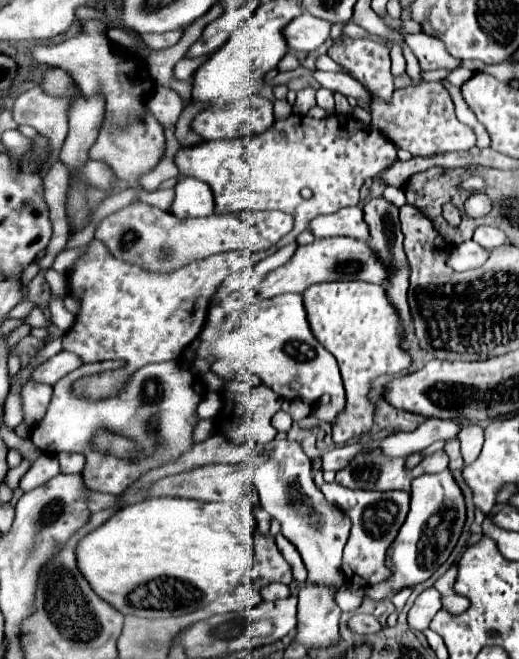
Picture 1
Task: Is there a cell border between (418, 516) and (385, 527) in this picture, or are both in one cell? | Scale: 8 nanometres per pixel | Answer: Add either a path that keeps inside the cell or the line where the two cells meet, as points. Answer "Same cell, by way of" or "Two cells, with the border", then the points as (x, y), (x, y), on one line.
Two cells, with the border (365, 588), (386, 582), (386, 580), (391, 578), (391, 568), (387, 567), (386, 564), (387, 551), (397, 538), (407, 518), (410, 509), (410, 492)

